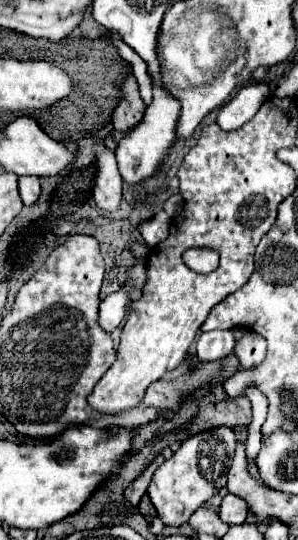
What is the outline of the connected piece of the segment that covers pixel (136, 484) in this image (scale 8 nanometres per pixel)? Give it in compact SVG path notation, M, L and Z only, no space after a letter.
M165 448L127 488L125 488L125 498L131 502L131 504L139 504L139 500L141 500L141 496L147 492L147 486L149 486L149 482L151 482L151 476L153 476L153 472L155 472L155 468L163 462L163 460L167 460L169 456L171 456L173 452L171 452L171 448Z

